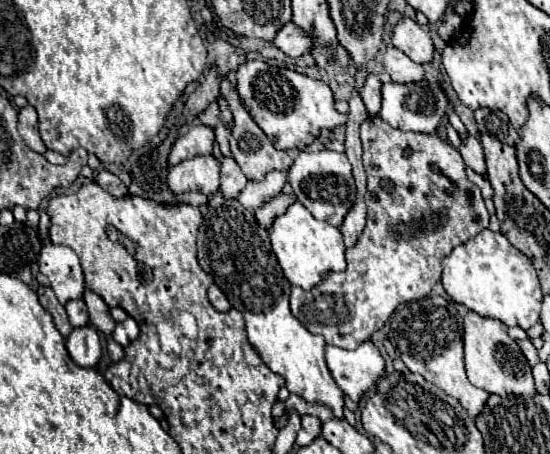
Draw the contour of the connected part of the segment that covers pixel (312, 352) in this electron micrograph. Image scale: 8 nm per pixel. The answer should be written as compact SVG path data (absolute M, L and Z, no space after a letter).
M215 195L209 201L209 211L205 215L205 221L197 235L197 249L199 249L199 261L207 273L213 275L219 289L229 297L229 303L239 309L245 317L247 325L247 337L253 349L259 353L263 363L273 371L279 373L287 389L307 403L321 403L325 405L337 419L343 419L343 391L335 385L327 365L325 365L325 339L321 335L309 333L289 311L289 281L285 279L277 257L271 251L269 233L257 225L257 219L251 211L247 211L237 199L227 199L223 195Z

